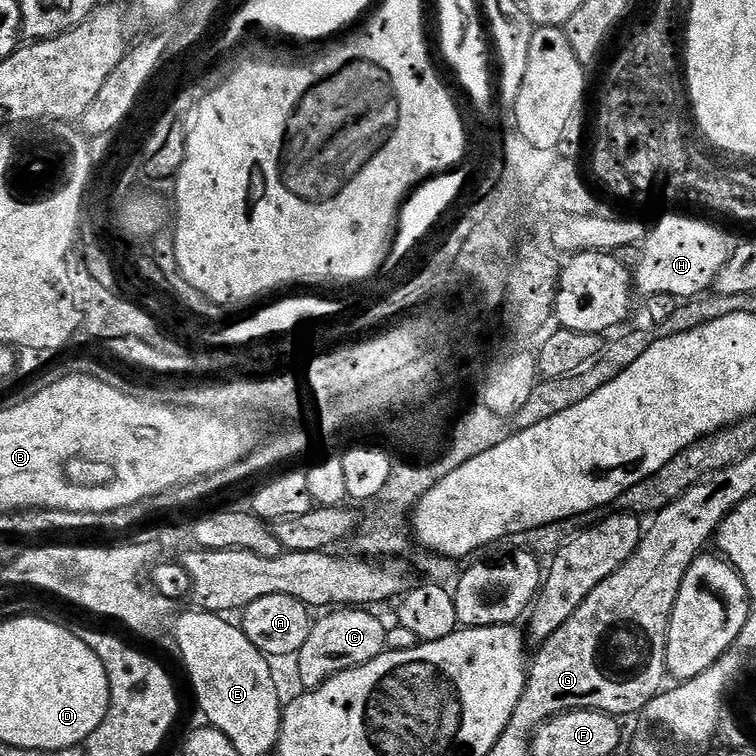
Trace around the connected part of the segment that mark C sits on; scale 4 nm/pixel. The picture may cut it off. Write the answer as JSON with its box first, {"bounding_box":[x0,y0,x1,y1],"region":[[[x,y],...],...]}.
{"bounding_box":[300,610,388,690],"region":[[[336,610],[333,616],[324,616],[315,621],[304,645],[300,647],[300,680],[305,689],[311,690],[317,684],[324,683],[329,676],[345,672],[347,668],[356,668],[360,664],[378,658],[386,650],[388,632],[376,616],[364,612],[368,610]]]}

